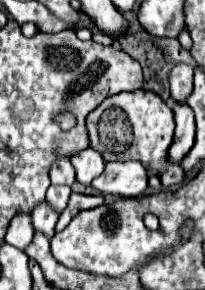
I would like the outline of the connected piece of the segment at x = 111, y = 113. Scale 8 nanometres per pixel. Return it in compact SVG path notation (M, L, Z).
M146 90L124 92L112 98L106 98L96 110L92 110L86 119L86 128L90 147L108 160L140 160L146 170L154 170L162 186L178 186L184 182L184 170L180 164L168 160L168 148L174 136L174 114L166 102Z

